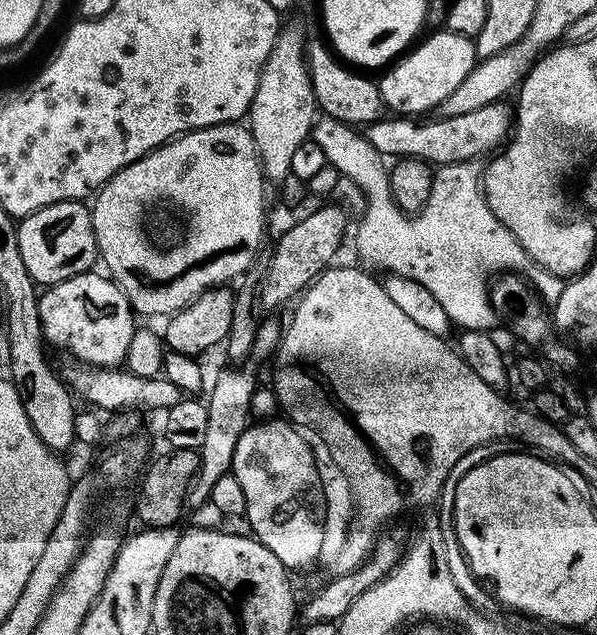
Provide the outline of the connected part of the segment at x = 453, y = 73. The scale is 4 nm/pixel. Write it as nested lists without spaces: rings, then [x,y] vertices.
[[[440,29],[416,47],[398,60],[393,65],[394,69],[388,68],[377,83],[382,104],[401,115],[420,115],[423,111],[438,108],[463,83],[479,59],[472,38],[446,29]]]

